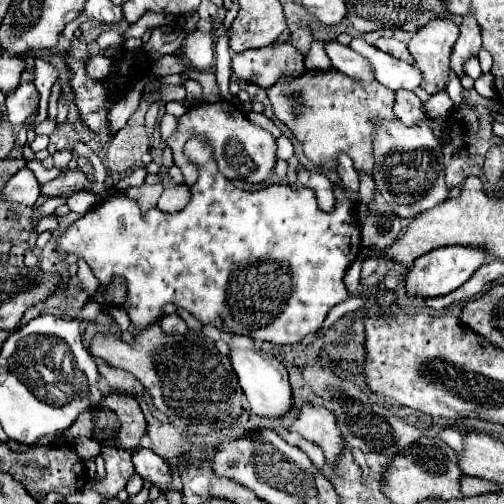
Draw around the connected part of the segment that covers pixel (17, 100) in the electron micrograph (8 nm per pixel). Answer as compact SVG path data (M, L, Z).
M19 84L13 94L7 94L7 116L13 128L25 124L39 106L39 92L35 90L35 84Z

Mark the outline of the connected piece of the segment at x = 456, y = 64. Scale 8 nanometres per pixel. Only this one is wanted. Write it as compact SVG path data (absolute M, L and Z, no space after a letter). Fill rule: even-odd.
M465 16L463 18L463 24L459 26L461 28L461 34L453 46L453 54L451 54L451 68L455 70L457 76L465 76L465 62L473 56L479 54L481 50L481 32L479 32L479 26L475 22L475 18L471 16Z

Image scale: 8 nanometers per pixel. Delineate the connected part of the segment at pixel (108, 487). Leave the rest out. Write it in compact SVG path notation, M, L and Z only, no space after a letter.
M101 448L105 458L105 478L95 478L91 482L91 490L95 490L103 500L117 498L121 490L125 490L129 478L135 474L131 452L125 448Z

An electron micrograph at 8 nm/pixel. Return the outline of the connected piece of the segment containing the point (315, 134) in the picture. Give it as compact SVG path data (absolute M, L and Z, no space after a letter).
M305 70L297 78L281 78L267 90L275 116L293 132L293 136L303 146L305 156L321 170L335 170L337 156L345 152L357 172L373 174L373 134L377 132L377 122L397 120L393 114L395 92L373 82L369 86L357 84L353 78L341 74L339 70Z

